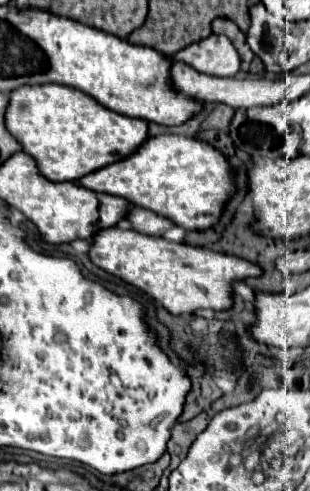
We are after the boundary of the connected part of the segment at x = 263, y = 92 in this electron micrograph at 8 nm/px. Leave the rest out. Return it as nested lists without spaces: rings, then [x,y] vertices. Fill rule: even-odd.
[[[176,62],[172,66],[172,86],[188,96],[206,100],[206,102],[222,102],[234,110],[238,108],[252,108],[252,106],[272,106],[276,102],[282,100],[292,100],[292,96],[284,96],[280,94],[282,90],[282,82],[280,80],[266,80],[266,78],[244,78],[244,80],[236,80],[236,78],[218,78],[218,76],[208,76],[208,74],[200,74],[194,68],[190,68],[184,62]]]

